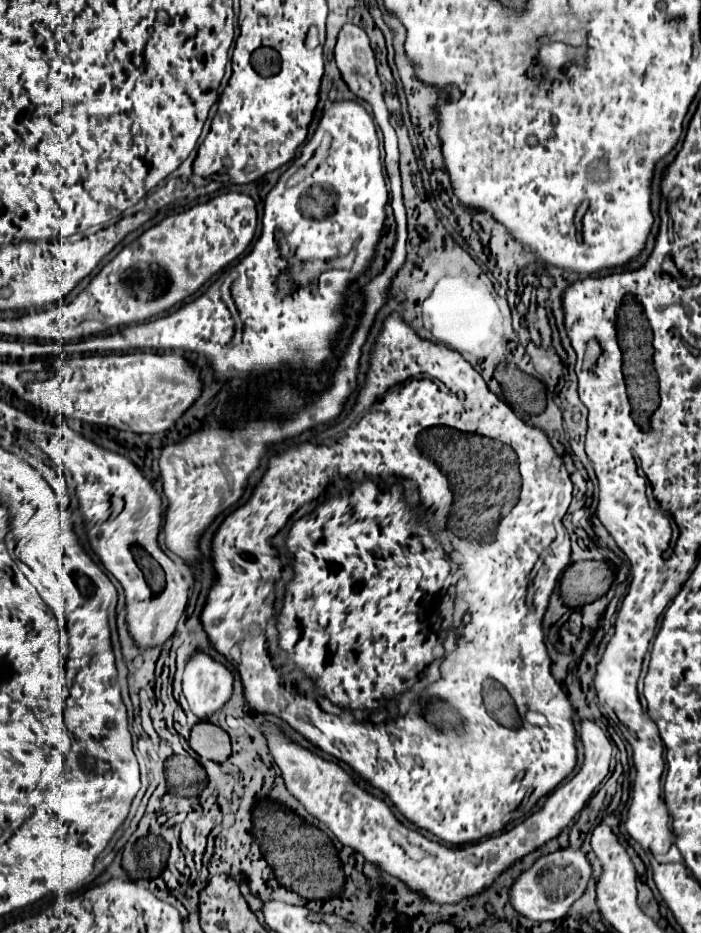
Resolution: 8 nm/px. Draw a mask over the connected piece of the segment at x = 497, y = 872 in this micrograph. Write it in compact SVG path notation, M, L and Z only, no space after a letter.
M582 721L580 733L584 743L582 769L568 783L560 785L554 793L550 793L538 813L530 815L514 829L490 837L482 843L466 847L448 847L438 841L430 841L418 831L402 825L382 799L376 799L374 795L360 789L354 779L336 763L326 761L310 753L308 749L288 741L278 729L266 727L266 739L270 743L274 761L282 769L286 789L304 805L304 809L318 821L322 821L342 845L364 855L364 859L372 863L380 873L388 873L400 879L410 891L436 905L454 905L474 895L480 895L484 889L492 887L492 883L516 861L534 853L550 839L556 839L586 807L596 787L608 775L612 745L606 733L594 721Z

